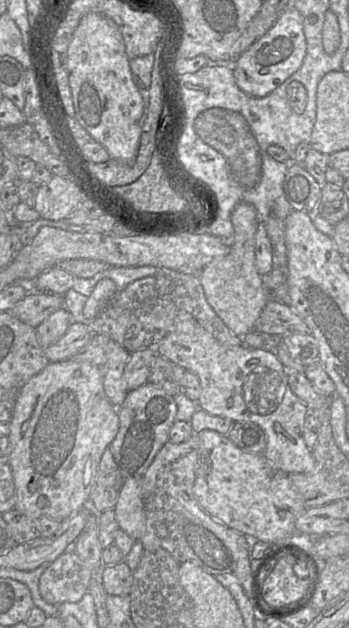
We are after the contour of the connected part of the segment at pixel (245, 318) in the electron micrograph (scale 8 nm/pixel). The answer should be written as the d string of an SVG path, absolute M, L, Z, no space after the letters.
M239 202L233 209L230 220L234 227L230 251L205 266L198 277L206 300L215 313L234 334L243 337L255 329L255 323L268 301L268 290L262 275L273 269L274 255L266 223L253 205Z

